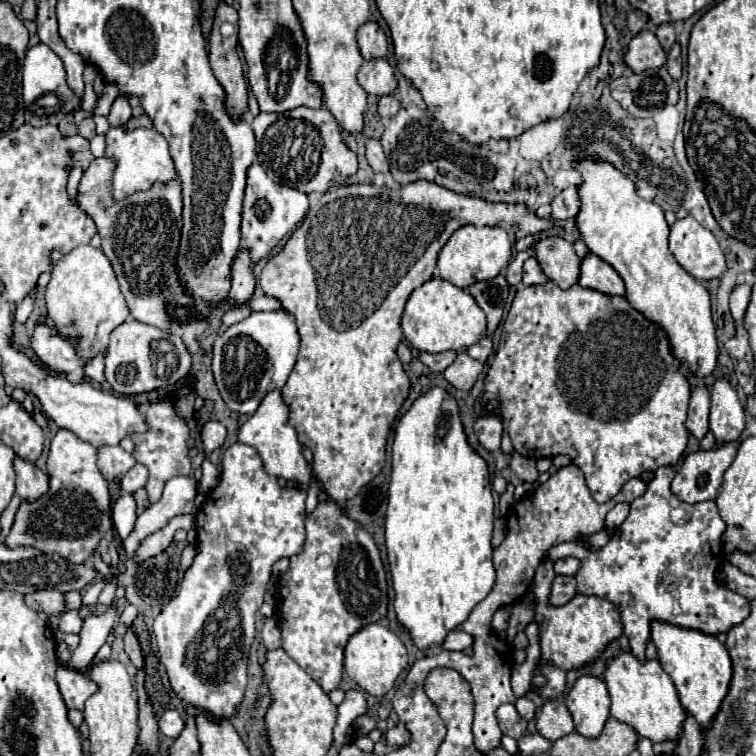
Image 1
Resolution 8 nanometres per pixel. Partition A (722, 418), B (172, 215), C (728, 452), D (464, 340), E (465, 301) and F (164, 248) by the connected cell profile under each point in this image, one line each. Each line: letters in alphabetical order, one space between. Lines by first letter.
A
B F
C
D E

